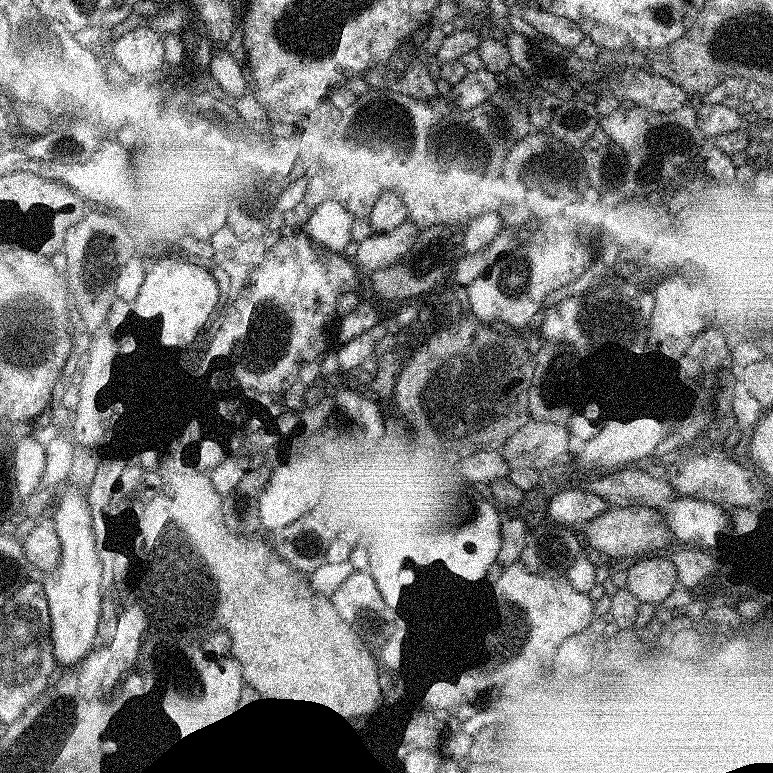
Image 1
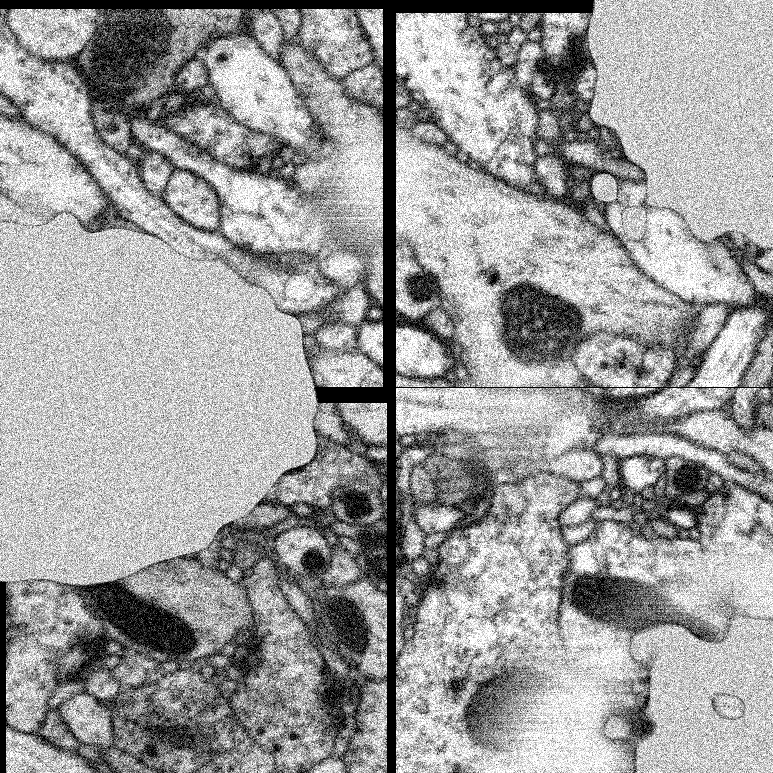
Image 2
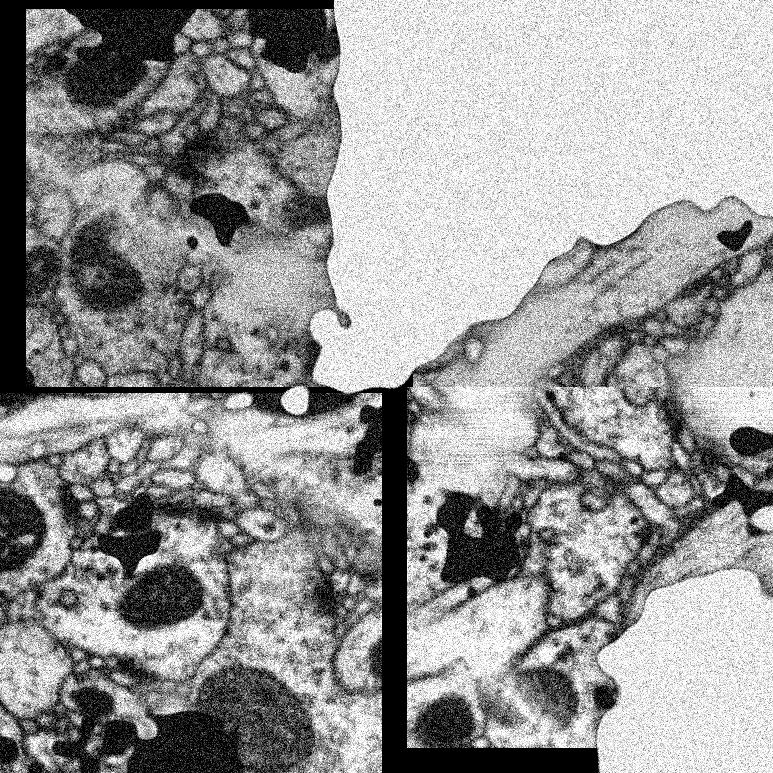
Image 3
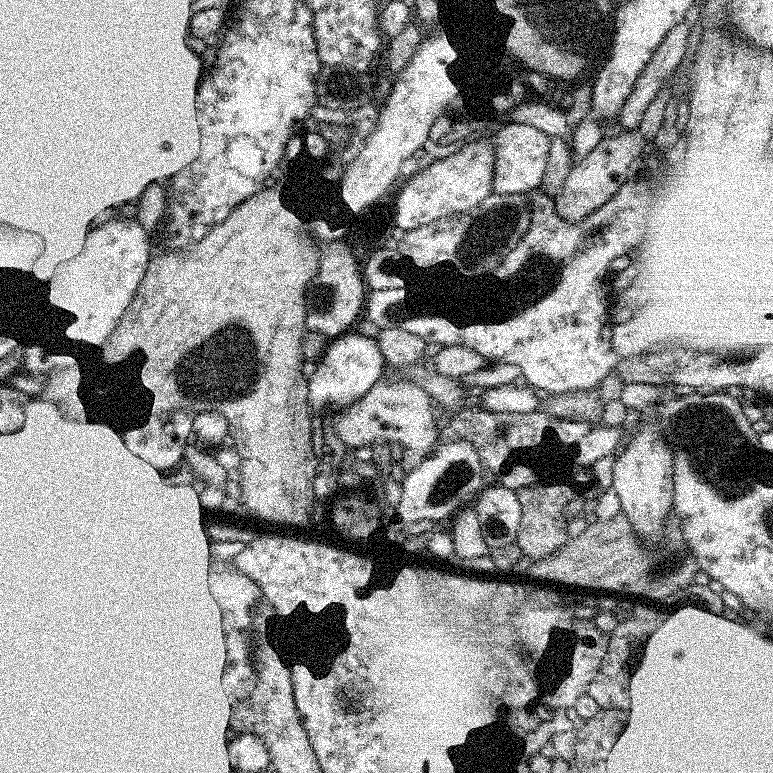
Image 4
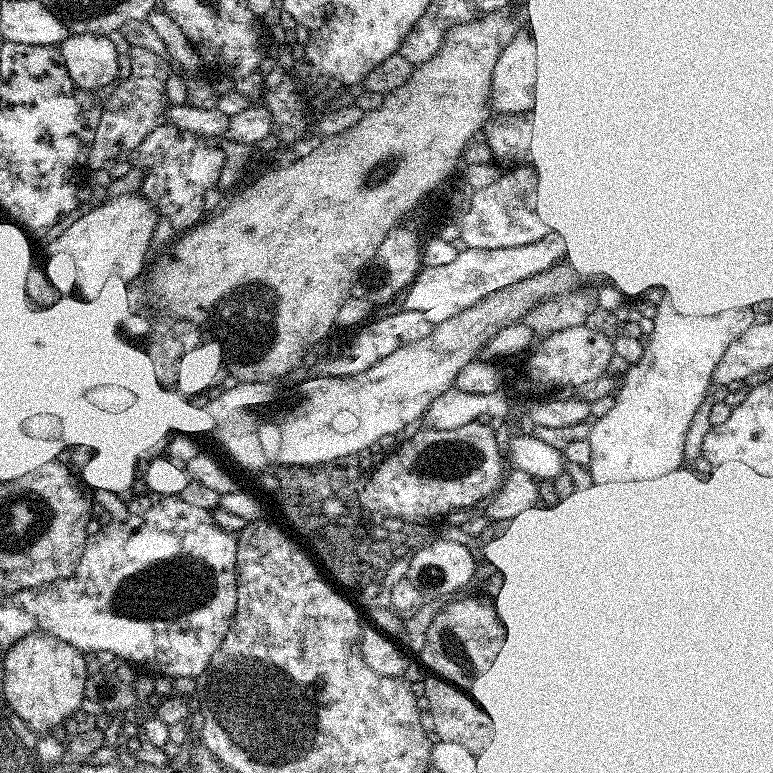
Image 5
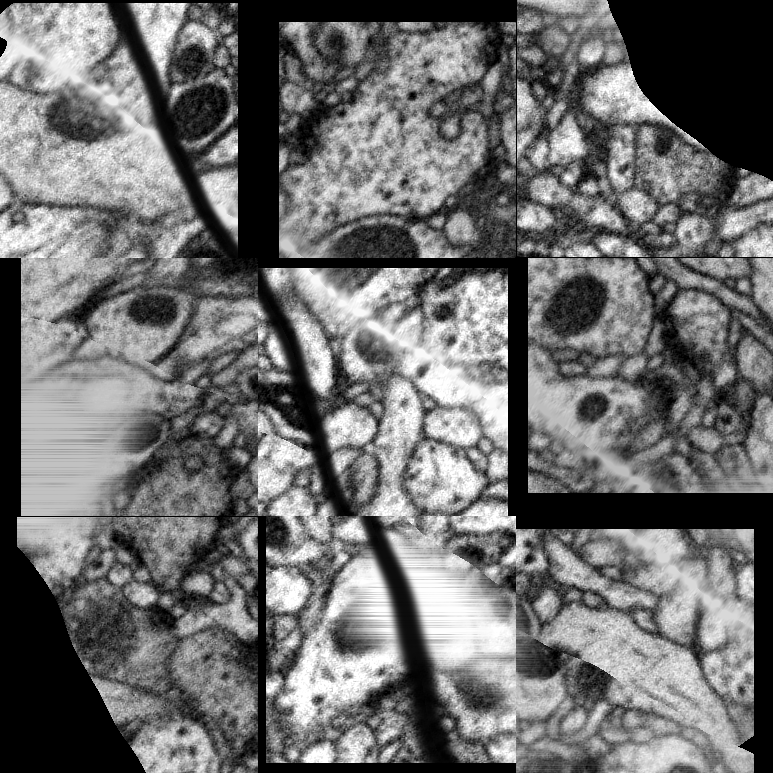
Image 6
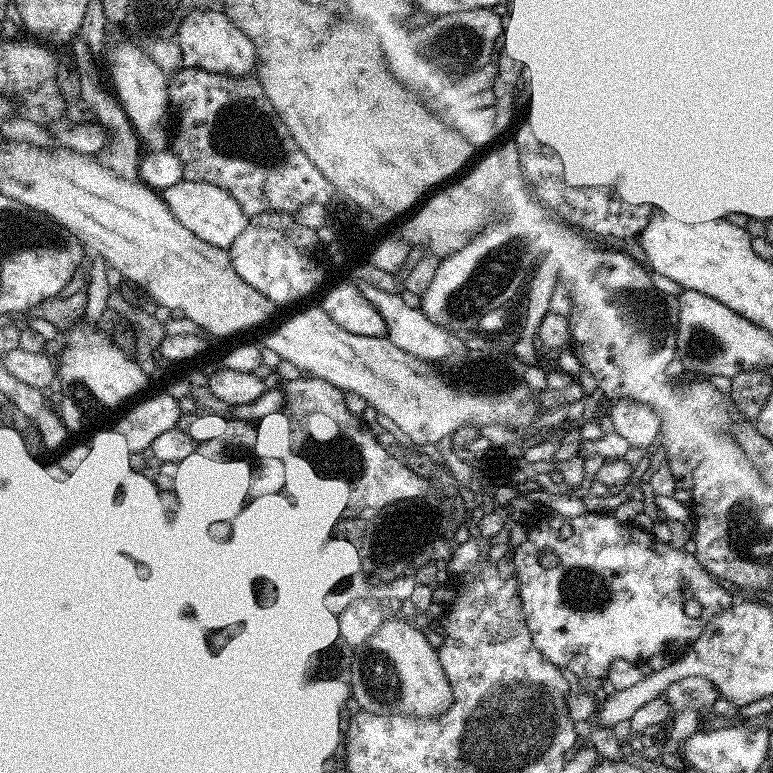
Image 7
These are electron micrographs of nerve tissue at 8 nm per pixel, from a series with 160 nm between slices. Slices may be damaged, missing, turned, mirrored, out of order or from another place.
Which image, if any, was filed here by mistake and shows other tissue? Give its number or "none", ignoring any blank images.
1

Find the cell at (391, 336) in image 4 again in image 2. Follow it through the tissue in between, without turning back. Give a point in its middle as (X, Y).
(338, 336)

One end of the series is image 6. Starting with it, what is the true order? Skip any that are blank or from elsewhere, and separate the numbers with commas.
6, 7, 3, 5, 2, 4

